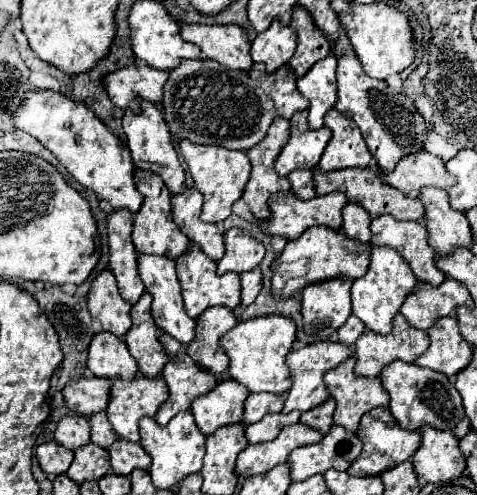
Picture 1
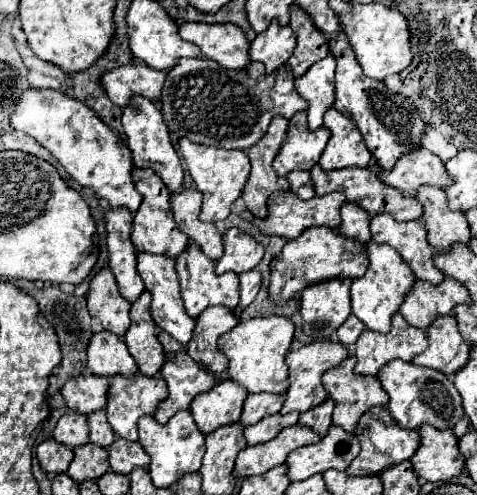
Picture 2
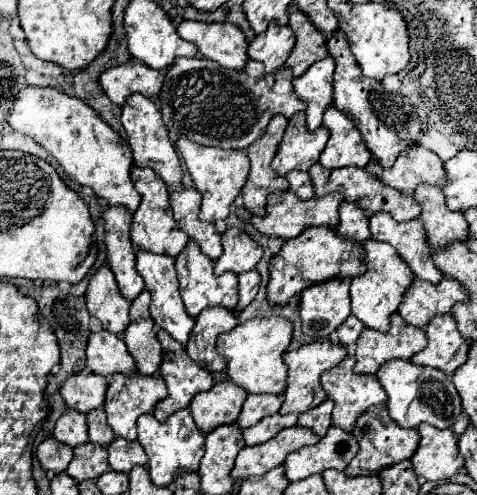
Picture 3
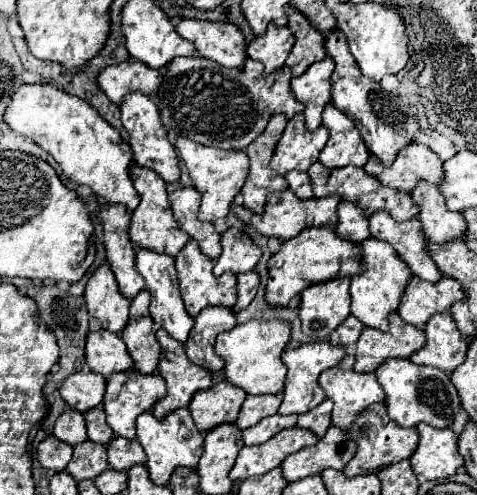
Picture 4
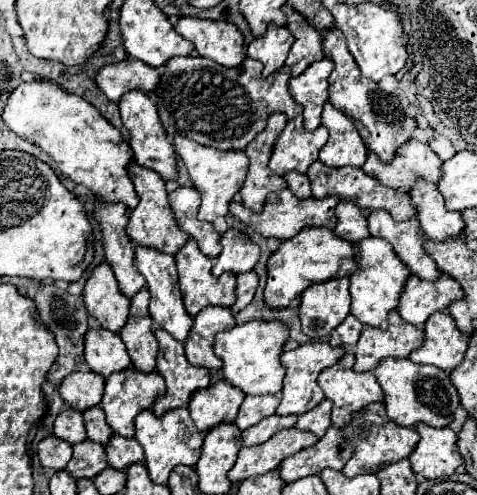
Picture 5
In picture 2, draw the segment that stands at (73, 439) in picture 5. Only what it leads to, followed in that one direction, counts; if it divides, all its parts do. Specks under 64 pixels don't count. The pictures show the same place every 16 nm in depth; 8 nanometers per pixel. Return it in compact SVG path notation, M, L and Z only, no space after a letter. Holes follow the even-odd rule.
M76 412L64 414L56 424L54 438L56 438L56 442L60 442L60 444L64 444L64 446L68 446L72 450L78 448L78 446L88 444L90 436L88 436L88 420L86 420L86 416L76 414Z

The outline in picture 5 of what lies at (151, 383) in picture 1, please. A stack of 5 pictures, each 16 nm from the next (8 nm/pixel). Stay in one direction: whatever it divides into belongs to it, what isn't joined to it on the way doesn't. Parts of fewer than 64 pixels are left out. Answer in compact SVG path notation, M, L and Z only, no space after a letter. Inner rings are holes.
M130 368L130 370L124 370L124 372L110 374L110 378L106 380L106 392L104 392L100 406L106 412L106 420L108 420L110 428L114 430L114 434L124 436L124 438L134 438L134 434L136 434L134 418L140 412L150 410L154 400L158 396L164 396L164 392L166 392L166 384L164 384L164 378L158 372L144 374L144 372L138 372L136 368Z

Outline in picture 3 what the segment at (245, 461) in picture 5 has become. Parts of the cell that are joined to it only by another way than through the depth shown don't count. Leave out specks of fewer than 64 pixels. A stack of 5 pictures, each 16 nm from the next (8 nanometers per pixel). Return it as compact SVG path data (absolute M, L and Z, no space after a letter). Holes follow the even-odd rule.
M304 426L284 428L274 440L264 442L260 446L246 446L240 450L236 458L236 466L232 470L232 478L248 478L256 474L266 474L274 466L280 466L286 456L302 446L316 444L320 436Z

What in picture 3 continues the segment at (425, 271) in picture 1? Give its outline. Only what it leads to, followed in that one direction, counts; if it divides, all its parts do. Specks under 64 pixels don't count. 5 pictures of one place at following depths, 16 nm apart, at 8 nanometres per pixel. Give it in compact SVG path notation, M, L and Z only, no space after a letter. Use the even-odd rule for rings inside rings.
M378 212L370 218L370 232L374 240L394 246L416 278L432 284L438 284L444 278L444 274L432 262L432 248L426 242L426 230L420 220L396 222L386 212Z

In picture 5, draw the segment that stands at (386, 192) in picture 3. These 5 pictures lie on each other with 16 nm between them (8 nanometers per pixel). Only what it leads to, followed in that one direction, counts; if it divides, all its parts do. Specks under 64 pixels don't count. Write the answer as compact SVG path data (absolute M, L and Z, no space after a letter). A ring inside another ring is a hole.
M314 162L308 168L308 178L312 182L312 194L314 198L324 198L324 196L342 196L344 200L354 202L356 206L360 206L362 210L386 210L396 221L408 220L412 216L416 216L416 208L413 207L408 194L382 186L376 178L368 176L362 168L356 166L344 166L344 168L324 168L320 162ZM396 206L396 210L392 210ZM390 210L392 210L390 212Z

